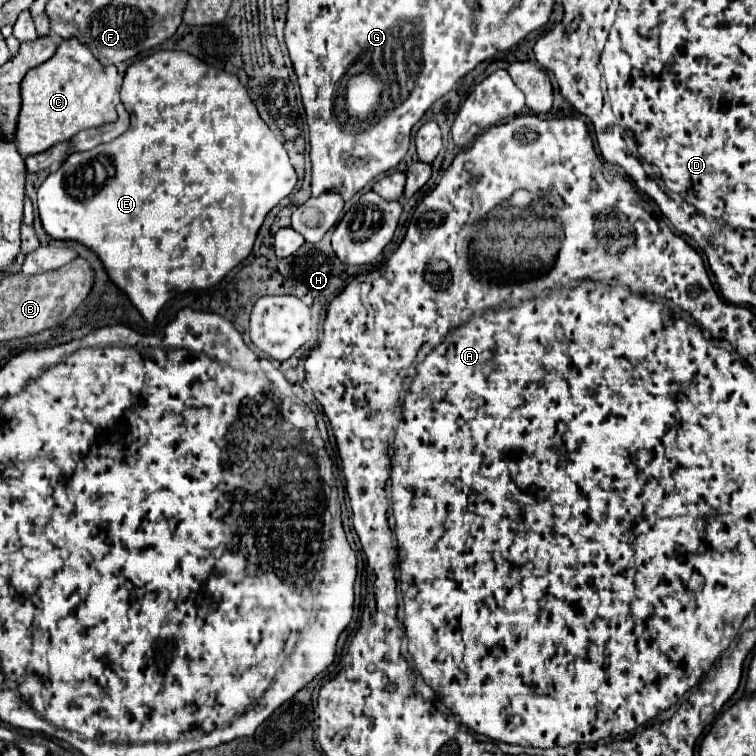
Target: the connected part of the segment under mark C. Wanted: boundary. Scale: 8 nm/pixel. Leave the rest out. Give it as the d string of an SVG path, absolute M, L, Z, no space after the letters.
M63 40L55 54L29 70L21 82L21 114L17 122L17 148L23 156L39 154L55 142L71 140L77 132L115 122L115 94L123 77L114 65L103 66L79 40Z

